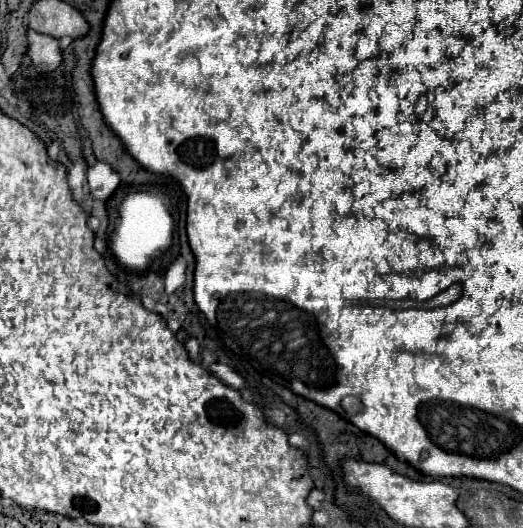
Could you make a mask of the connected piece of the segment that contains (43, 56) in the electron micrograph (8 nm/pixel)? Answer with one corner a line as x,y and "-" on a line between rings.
26,29
26,37
28,37
26,55
32,59
34,67
40,73
48,73
60,65
62,55
58,39
48,37
44,33
34,33
34,29

